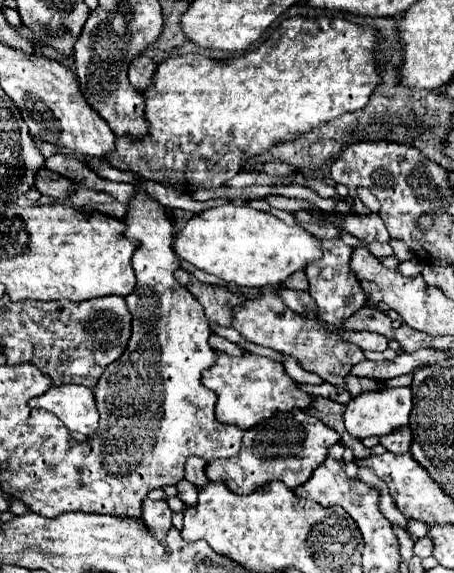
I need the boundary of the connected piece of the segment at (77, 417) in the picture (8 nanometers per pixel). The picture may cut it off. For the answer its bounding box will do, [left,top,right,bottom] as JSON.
[29,385,99,437]

